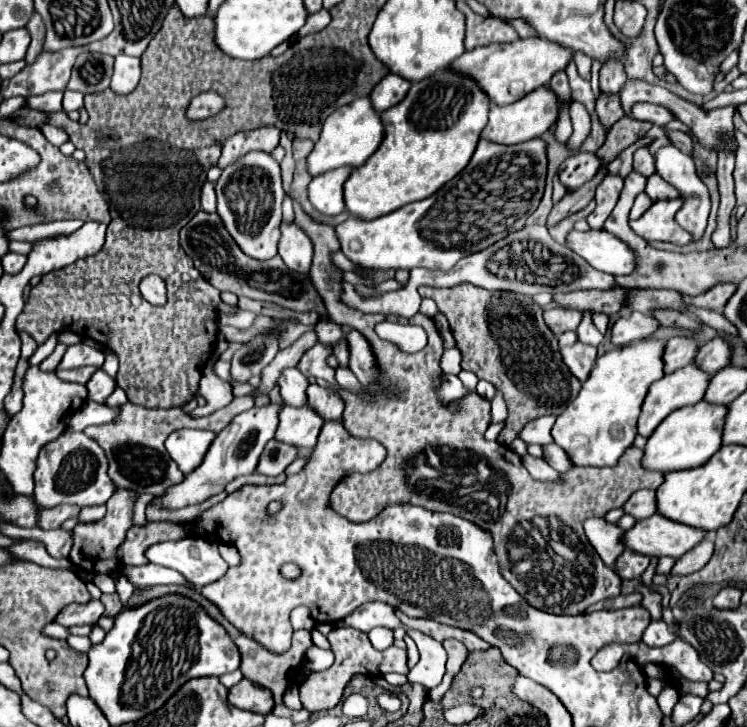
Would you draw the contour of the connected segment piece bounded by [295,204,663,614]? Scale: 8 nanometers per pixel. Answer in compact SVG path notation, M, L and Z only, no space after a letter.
M295 204L295 224L311 238L315 246L315 258L311 266L311 282L317 288L321 300L326 307L329 318L340 325L347 325L371 340L371 346L375 348L375 354L379 354L379 364L383 364L383 370L387 372L387 384L395 388L395 396L379 396L377 392L367 390L367 398L361 398L357 394L351 394L340 388L339 394L345 402L343 412L343 424L349 430L349 434L357 438L375 438L387 448L385 462L371 474L351 474L345 480L341 480L335 490L331 492L331 506L335 512L345 516L351 522L367 522L375 518L383 508L391 504L415 504L431 512L447 512L457 514L479 528L487 530L493 536L495 542L495 554L499 558L501 574L509 584L533 606L545 612L553 614L583 614L585 608L599 600L615 598L621 592L621 578L603 564L603 560L597 556L597 552L591 548L589 540L583 534L583 520L591 516L603 516L611 508L619 508L633 492L641 488L655 490L663 482L663 474L659 472L647 472L641 468L639 460L643 456L643 450L631 446L625 450L625 454L619 458L619 462L611 468L577 468L573 466L565 474L561 474L561 480L557 482L541 482L535 480L527 468L521 464L521 458L507 446L501 446L499 442L487 442L483 438L485 428L491 420L491 404L477 393L468 395L459 400L457 414L449 412L445 404L437 400L437 394L431 388L431 380L441 372L439 362L443 354L443 340L435 326L435 320L431 316L423 316L421 312L415 314L415 318L399 318L389 316L389 320L401 322L401 324L419 324L425 328L429 342L421 352L407 354L401 352L399 346L393 342L381 340L375 334L375 324L385 320L383 314L363 314L355 308L349 308L339 302L341 294L341 270L335 268L329 260L331 250L339 250L339 240L335 240L333 226L317 224L313 222L299 204Z

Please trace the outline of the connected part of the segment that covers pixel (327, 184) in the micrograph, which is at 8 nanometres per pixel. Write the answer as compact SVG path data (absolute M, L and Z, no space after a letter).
M337 168L319 174L311 180L307 192L313 208L325 216L337 216L345 210L343 204L343 182L347 180L351 168Z

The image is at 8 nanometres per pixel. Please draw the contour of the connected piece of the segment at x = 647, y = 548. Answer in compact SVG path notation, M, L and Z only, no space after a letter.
M653 514L635 522L635 526L623 534L621 542L625 548L649 558L679 558L703 538L705 532L697 532L697 528L683 528L683 524L671 524L671 520Z

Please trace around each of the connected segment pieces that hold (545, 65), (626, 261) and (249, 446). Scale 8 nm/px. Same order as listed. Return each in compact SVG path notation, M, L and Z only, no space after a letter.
M519 38L513 44L489 44L463 52L463 56L453 60L447 68L455 74L467 76L473 82L477 82L479 88L491 100L491 104L505 106L523 98L531 90L547 84L557 70L565 70L571 58L573 52L569 48L551 44L545 38Z
M605 228L587 232L573 230L567 236L567 246L579 252L579 256L583 256L593 268L611 272L615 276L631 274L639 266L635 250Z
M269 404L263 408L253 406L247 412L237 414L213 440L209 452L205 454L203 462L191 472L185 474L185 478L179 484L169 486L161 496L153 496L153 500L149 504L159 506L159 508L167 508L167 510L179 510L185 506L193 506L193 504L201 504L205 502L209 496L219 494L225 490L225 486L243 474L253 474L255 466L259 462L259 456L265 448L265 444L273 438L275 428L279 424L279 406Z

